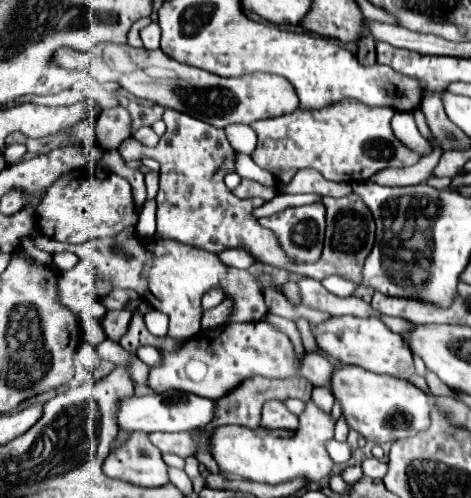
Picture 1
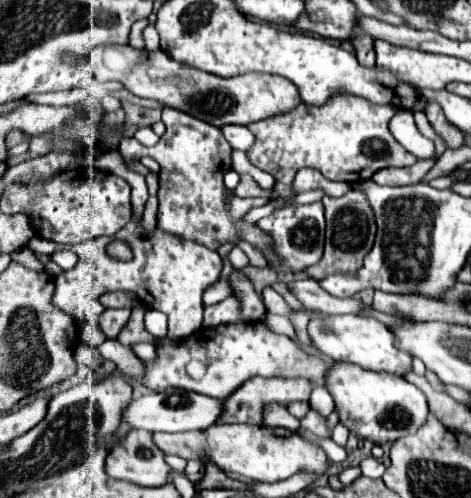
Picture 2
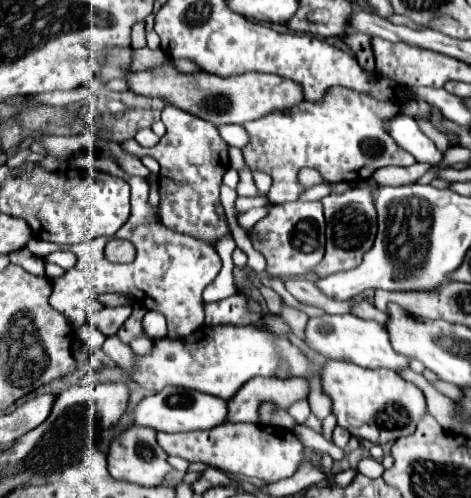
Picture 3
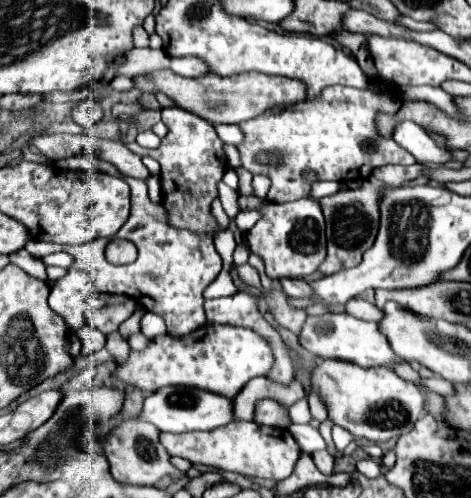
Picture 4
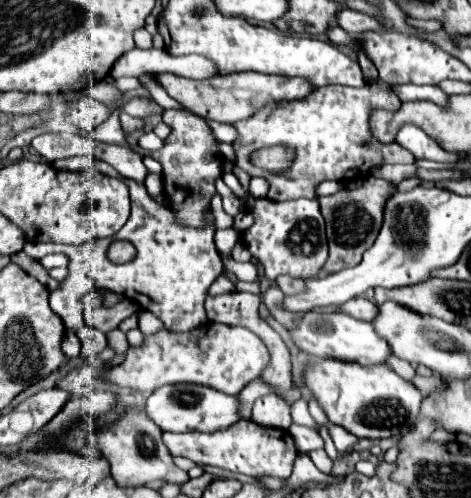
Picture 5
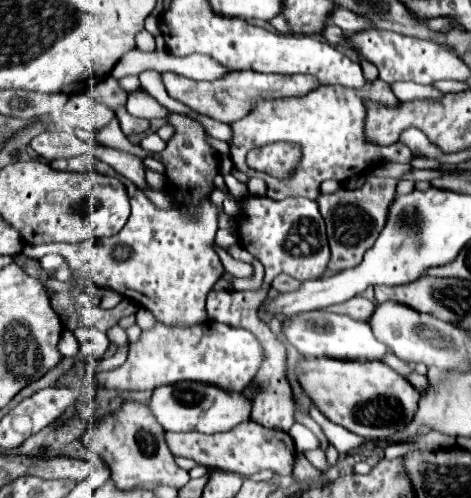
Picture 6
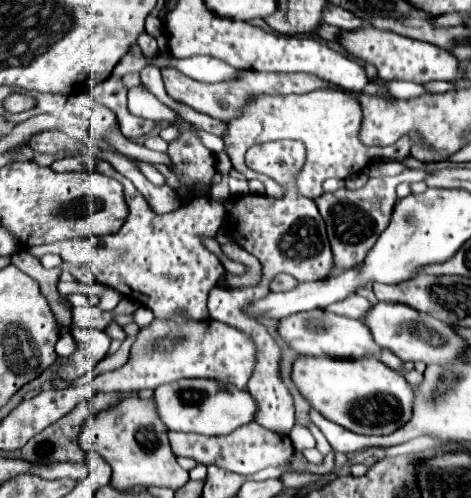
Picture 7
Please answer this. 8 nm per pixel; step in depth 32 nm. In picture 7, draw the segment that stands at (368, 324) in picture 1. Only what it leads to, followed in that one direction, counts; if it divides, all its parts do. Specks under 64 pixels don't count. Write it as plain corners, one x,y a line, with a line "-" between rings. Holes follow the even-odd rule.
310,310
310,312
298,312
292,316
286,316
276,324
276,332
290,348
294,348
298,354
304,354
304,356
356,358
356,356
364,356
364,354
378,356
378,352
382,350
372,340
372,334
368,332
368,328
364,328
364,324
360,324
360,320
338,316
328,310

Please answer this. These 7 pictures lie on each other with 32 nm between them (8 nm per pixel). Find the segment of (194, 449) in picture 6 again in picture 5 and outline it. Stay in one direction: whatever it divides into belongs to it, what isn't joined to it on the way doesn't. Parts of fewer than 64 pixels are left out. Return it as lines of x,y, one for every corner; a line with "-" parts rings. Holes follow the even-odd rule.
240,420
238,424
234,424
234,428
220,430
220,432
214,432
214,434
164,432
164,444
172,452
172,456
190,458
198,466
216,466
216,468
222,468
222,470
242,472
242,474
248,474
248,476
268,474
268,476
288,478
292,474
292,464
298,456
294,440
286,430
264,428
264,426
260,426
252,420

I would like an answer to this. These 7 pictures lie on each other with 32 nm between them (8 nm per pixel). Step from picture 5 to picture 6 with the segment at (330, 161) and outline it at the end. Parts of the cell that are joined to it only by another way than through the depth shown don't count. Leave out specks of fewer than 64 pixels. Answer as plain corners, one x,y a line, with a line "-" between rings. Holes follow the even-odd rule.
382,80
368,82
362,90
340,88
340,86
320,86
306,96
292,98
268,98
260,100
252,112
244,118
230,124
232,138
228,140
230,158
234,166
244,172
248,178
262,178
268,186
266,196
272,200
284,200
284,196
304,196
316,200
320,196
320,184
328,178
348,180
356,174
364,174
368,168
380,162
402,162
408,164
412,160
412,152
402,142
392,146
374,146
364,140
364,100
376,100
380,104
396,106
396,96
390,86
-
270,142
300,142
302,144
302,162
296,168
290,182
280,182
268,174
256,172
246,164
246,152
254,146
264,146

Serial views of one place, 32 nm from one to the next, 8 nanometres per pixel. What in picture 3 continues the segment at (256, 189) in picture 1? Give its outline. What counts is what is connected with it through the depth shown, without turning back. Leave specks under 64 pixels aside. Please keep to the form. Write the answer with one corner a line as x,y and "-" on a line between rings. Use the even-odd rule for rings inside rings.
240,170
240,182
238,182
238,196
258,196
258,190
254,186
254,180
252,180
252,172
250,170

